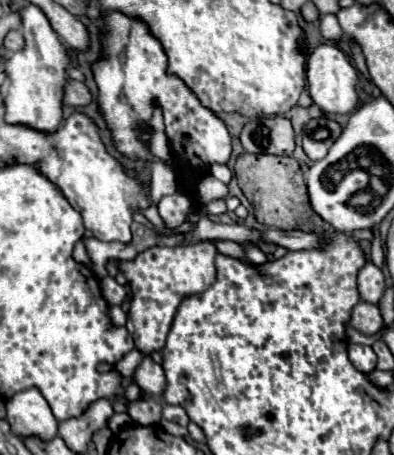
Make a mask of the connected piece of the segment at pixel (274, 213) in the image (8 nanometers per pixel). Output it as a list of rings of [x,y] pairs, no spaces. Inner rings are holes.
[[[242,153],[236,159],[234,167],[236,179],[240,189],[244,191],[246,199],[254,207],[256,221],[266,227],[278,227],[282,231],[300,229],[308,233],[328,233],[332,231],[330,223],[324,223],[320,215],[316,215],[310,207],[306,181],[302,177],[300,165],[292,157],[278,157],[278,155],[248,155]]]

